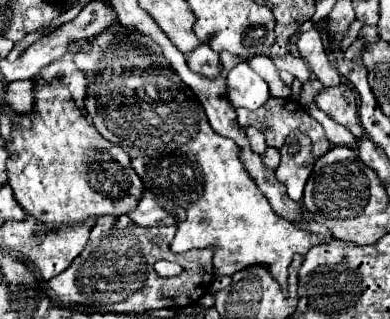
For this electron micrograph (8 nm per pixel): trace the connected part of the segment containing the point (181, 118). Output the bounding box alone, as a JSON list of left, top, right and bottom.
[75,29,323,289]

